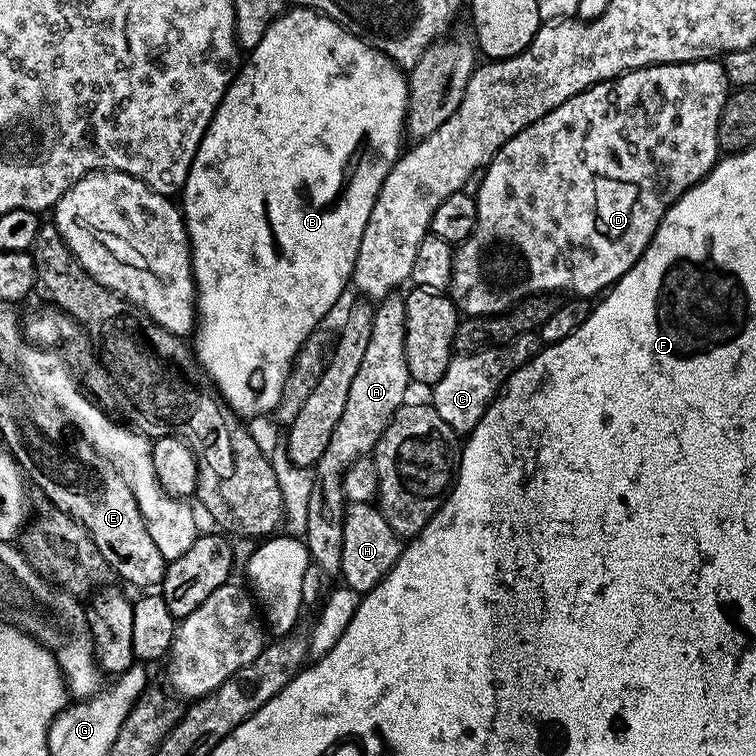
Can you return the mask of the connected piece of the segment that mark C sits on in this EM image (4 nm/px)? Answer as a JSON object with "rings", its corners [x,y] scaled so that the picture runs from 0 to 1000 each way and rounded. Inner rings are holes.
{"rings":[[[690,439],[683,448],[661,460],[599,470],[590,495],[585,495],[585,500],[570,515],[571,538],[603,573],[623,573],[651,536],[652,525],[660,520],[667,504],[675,501],[679,492],[685,491],[701,475],[710,455],[709,439]]]}

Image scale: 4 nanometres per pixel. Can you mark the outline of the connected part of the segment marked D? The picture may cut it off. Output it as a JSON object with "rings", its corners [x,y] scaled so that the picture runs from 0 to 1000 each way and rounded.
{"rings":[[[943,77],[943,78],[939,78],[939,79],[919,79],[919,81],[918,81],[918,82],[907,82],[907,83],[906,83],[906,85],[862,85],[862,86],[861,86],[861,87],[858,87],[858,90],[840,90],[840,93],[839,93],[839,94],[837,94],[837,95],[828,95],[828,97],[825,97],[825,99],[823,99],[823,101],[816,101],[816,102],[815,102],[815,104],[812,104],[812,106],[807,106],[807,107],[803,107],[803,108],[800,108],[800,110],[798,110],[798,111],[788,111],[788,112],[787,112],[787,114],[786,114],[786,115],[783,115],[783,116],[778,116],[778,118],[776,118],[776,119],[775,119],[775,120],[774,120],[774,122],[766,122],[766,123],[765,123],[765,124],[759,124],[759,130],[754,130],[754,131],[753,131],[753,132],[750,132],[750,134],[749,134],[749,135],[743,135],[743,140],[738,140],[738,142],[737,142],[737,143],[734,143],[734,144],[733,144],[733,146],[728,146],[728,147],[726,147],[726,148],[724,148],[724,149],[722,149],[722,152],[720,152],[720,153],[718,153],[718,156],[717,156],[717,157],[714,157],[714,159],[713,159],[713,160],[712,160],[712,161],[706,161],[706,163],[705,163],[705,164],[702,164],[702,165],[701,165],[701,167],[696,167],[696,168],[694,168],[694,169],[692,169],[692,171],[690,171],[690,173],[689,173],[689,175],[687,175],[687,177],[685,177],[685,179],[683,179],[683,180],[681,180],[681,181],[680,181],[680,183],[675,183],[675,184],[673,184],[673,185],[672,185],[672,187],[669,187],[669,189],[667,189],[667,190],[665,190],[665,193],[663,193],[663,196],[661,196],[661,197],[660,197],[660,198],[659,198],[659,204],[657,204],[657,205],[656,205],[656,208],[655,208],[655,209],[653,209],[653,210],[652,210],[652,212],[649,212],[649,213],[648,213],[648,216],[646,216],[646,221],[644,221],[644,222],[642,222],[642,224],[639,224],[639,228],[638,228],[638,231],[636,231],[636,233],[635,233],[635,234],[634,234],[634,238],[635,238],[635,237],[636,237],[636,238],[635,238],[635,245],[632,245],[632,246],[631,246],[631,249],[627,249],[627,258],[628,258],[628,262],[630,262],[630,292],[628,292],[628,294],[627,294],[627,304],[626,304],[626,306],[624,306],[624,307],[623,307],[623,310],[620,310],[620,312],[619,312],[619,313],[618,313],[618,315],[616,315],[616,316],[615,316],[615,317],[614,317],[614,319],[612,319],[612,320],[610,320],[610,321],[608,321],[608,324],[607,324],[607,325],[606,325],[606,327],[604,327],[604,328],[603,328],[603,329],[602,329],[602,333],[601,333],[601,337],[599,337],[599,341],[598,341],[598,373],[597,373],[597,377],[595,377],[595,390],[597,390],[597,393],[598,393],[598,401],[599,401],[599,402],[602,402],[602,403],[603,403],[603,406],[604,406],[604,409],[607,409],[607,411],[608,411],[608,413],[610,413],[610,414],[612,414],[612,417],[614,417],[614,418],[615,418],[615,419],[620,419],[620,418],[656,418],[656,417],[657,417],[657,415],[659,415],[659,414],[660,414],[660,413],[671,413],[671,411],[672,411],[672,409],[673,409],[673,407],[676,407],[676,406],[677,406],[677,403],[680,403],[680,402],[687,402],[687,401],[688,401],[688,398],[690,398],[690,397],[694,397],[694,396],[696,396],[696,394],[697,394],[697,392],[706,392],[706,390],[710,390],[710,389],[742,389],[742,388],[741,388],[741,386],[751,386],[751,388],[746,388],[746,389],[755,389],[755,390],[757,390],[757,392],[758,392],[758,393],[762,393],[762,394],[783,394],[783,390],[786,390],[786,389],[787,389],[787,386],[794,386],[794,385],[795,385],[795,386],[794,386],[794,388],[798,388],[798,386],[799,386],[799,385],[800,385],[800,384],[804,384],[804,382],[808,382],[808,380],[810,380],[810,377],[811,377],[811,376],[813,376],[813,374],[815,374],[815,372],[816,372],[816,370],[821,370],[821,368],[823,368],[823,366],[824,366],[824,365],[825,365],[825,364],[828,364],[828,361],[829,361],[829,360],[832,360],[832,357],[835,357],[835,356],[836,356],[836,353],[839,353],[839,352],[840,352],[840,349],[841,349],[841,348],[843,348],[843,347],[844,347],[844,341],[845,341],[845,340],[847,340],[847,339],[848,339],[848,336],[849,336],[849,335],[852,335],[852,333],[853,333],[853,332],[854,332],[854,331],[856,331],[856,329],[857,329],[857,323],[858,323],[858,320],[861,320],[861,319],[862,319],[862,311],[864,311],[864,310],[866,310],[866,308],[868,308],[868,306],[869,306],[869,304],[870,304],[870,299],[872,299],[872,298],[873,298],[873,295],[874,295],[874,294],[876,294],[876,288],[877,288],[877,287],[878,287],[878,284],[881,284],[881,283],[882,283],[882,280],[884,280],[884,278],[885,278],[885,275],[888,275],[888,274],[889,274],[889,269],[890,269],[890,267],[893,267],[893,266],[894,266],[894,265],[896,265],[896,263],[897,263],[897,261],[898,261],[898,259],[901,259],[901,258],[902,258],[902,257],[907,257],[907,255],[909,255],[909,254],[911,254],[911,251],[913,251],[913,250],[914,250],[914,249],[917,249],[917,246],[918,246],[918,245],[919,245],[919,243],[922,243],[922,242],[923,242],[923,239],[925,239],[925,238],[930,238],[930,237],[931,237],[931,234],[933,234],[933,233],[935,233],[935,231],[937,231],[937,229],[938,229],[938,228],[940,228],[940,226],[942,226],[942,224],[943,224],[943,222],[946,222],[946,221],[947,221],[947,218],[948,218],[948,216],[950,216],[950,205],[948,205],[948,206],[947,206],[947,201],[948,201],[948,202],[951,202],[951,201],[952,201],[952,200],[954,200],[954,194],[952,194],[952,189],[951,189],[951,188],[950,188],[950,156],[951,156],[951,155],[952,155],[952,152],[954,152],[954,151],[955,151],[955,140],[956,140],[956,139],[958,139],[958,138],[959,138],[959,136],[960,136],[960,135],[962,135],[962,132],[963,132],[963,130],[964,130],[964,126],[966,126],[966,112],[964,112],[964,110],[963,110],[963,104],[962,104],[962,103],[960,103],[960,98],[959,98],[959,97],[958,97],[958,87],[956,87],[956,83],[954,83],[954,81],[952,81],[952,79],[951,79],[951,78],[947,78],[947,77]]]}

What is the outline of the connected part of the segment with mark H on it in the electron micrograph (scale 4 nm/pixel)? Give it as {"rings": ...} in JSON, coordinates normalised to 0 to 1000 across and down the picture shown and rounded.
{"rings":[[[462,665],[456,671],[450,762],[459,776],[478,786],[488,783],[526,743],[530,729],[532,710],[511,690],[496,665]]]}

